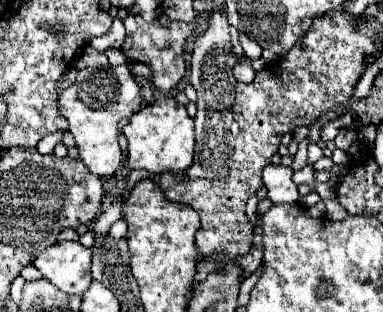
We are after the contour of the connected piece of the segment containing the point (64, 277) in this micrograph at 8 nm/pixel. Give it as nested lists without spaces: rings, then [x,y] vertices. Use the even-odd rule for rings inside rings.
[[[63,241],[47,247],[33,265],[65,293],[85,293],[91,285],[91,249],[79,241]]]

